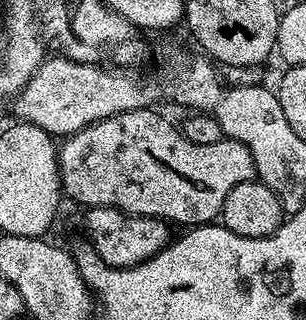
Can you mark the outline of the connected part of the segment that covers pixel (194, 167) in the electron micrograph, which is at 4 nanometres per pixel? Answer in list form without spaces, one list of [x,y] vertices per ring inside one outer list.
[[[140,108],[139,110],[131,110],[123,114],[115,114],[106,120],[95,122],[91,126],[87,126],[83,130],[79,130],[73,136],[64,137],[60,141],[59,151],[57,154],[57,163],[61,165],[61,186],[66,197],[69,196],[77,204],[85,204],[86,209],[91,208],[117,208],[121,212],[125,212],[129,216],[148,216],[157,220],[163,220],[170,225],[185,224],[184,226],[200,226],[202,224],[214,223],[221,215],[221,207],[223,201],[227,199],[227,194],[231,194],[231,190],[235,190],[235,186],[239,186],[243,182],[254,179],[253,159],[251,158],[251,150],[247,150],[247,146],[243,146],[243,142],[238,140],[230,140],[222,138],[219,142],[210,142],[208,146],[199,146],[199,142],[187,142],[187,138],[175,123],[172,124],[165,116],[160,116],[157,110],[153,108]]]

